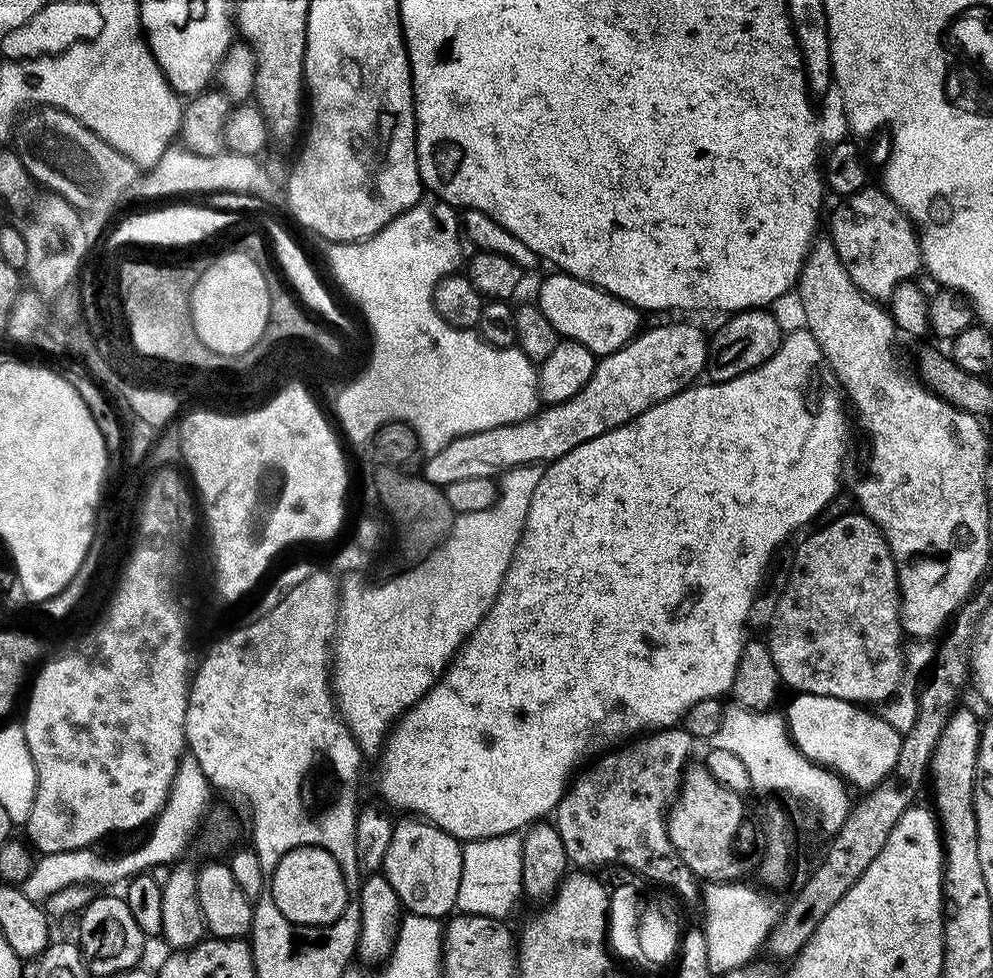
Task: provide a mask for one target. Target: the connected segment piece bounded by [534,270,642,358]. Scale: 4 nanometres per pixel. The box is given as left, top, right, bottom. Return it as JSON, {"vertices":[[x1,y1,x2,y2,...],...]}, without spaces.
{"vertices":[[556,270,553,273,553,276,541,282,540,293,534,296,534,300,539,304,542,314,546,314,550,326,554,326,563,339,586,346,586,350,599,358,614,354,614,350,629,344,641,331,641,313,626,301,566,272]]}

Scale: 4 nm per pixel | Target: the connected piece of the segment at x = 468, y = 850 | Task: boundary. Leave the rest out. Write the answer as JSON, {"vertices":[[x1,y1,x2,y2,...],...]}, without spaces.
{"vertices":[[519,833,467,841,462,846,461,876,455,909,463,915,505,919,523,893,522,836]]}

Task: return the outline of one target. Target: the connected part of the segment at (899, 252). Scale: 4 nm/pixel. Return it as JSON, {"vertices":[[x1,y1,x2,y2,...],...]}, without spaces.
{"vertices":[[880,186,863,188,861,192,855,192,854,195,847,197,841,204,844,205,832,216,832,229,830,229,832,241,838,250,838,258,843,264,848,265,848,273,854,286,858,286,858,290,865,292,874,301,886,302,901,282,913,279,917,275,915,272,921,271,924,259,916,225]]}

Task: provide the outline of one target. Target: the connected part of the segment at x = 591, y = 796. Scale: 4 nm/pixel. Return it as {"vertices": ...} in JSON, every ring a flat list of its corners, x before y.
{"vertices":[[673,726,637,735,605,751,601,760,593,759,575,777,574,783,565,791,554,809,554,823,561,836,567,859,580,870,596,870,592,868,599,864,621,864,622,867,629,868,656,884,665,884,678,895,695,901,698,896,698,881,673,850,666,821,668,805,679,792,684,769,690,763,688,755,692,752,692,745,693,736,682,726]]}

